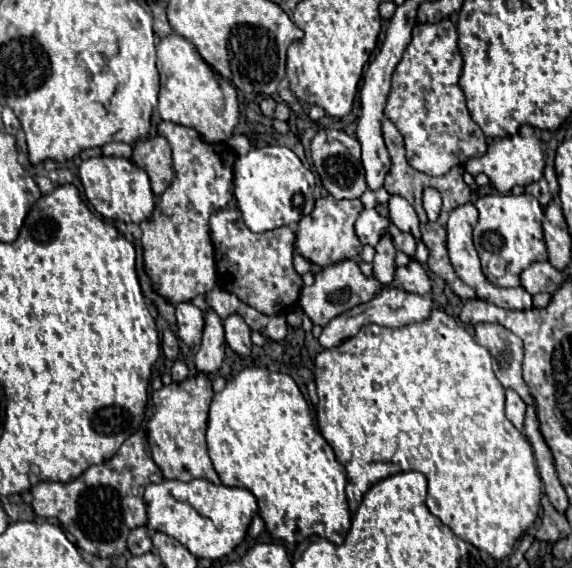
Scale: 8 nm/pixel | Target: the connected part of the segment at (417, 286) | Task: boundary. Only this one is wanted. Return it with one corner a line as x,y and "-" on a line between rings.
410,260
410,264
404,268
396,268
396,280
406,292
420,294
420,296
430,294
430,278
424,266
416,260

